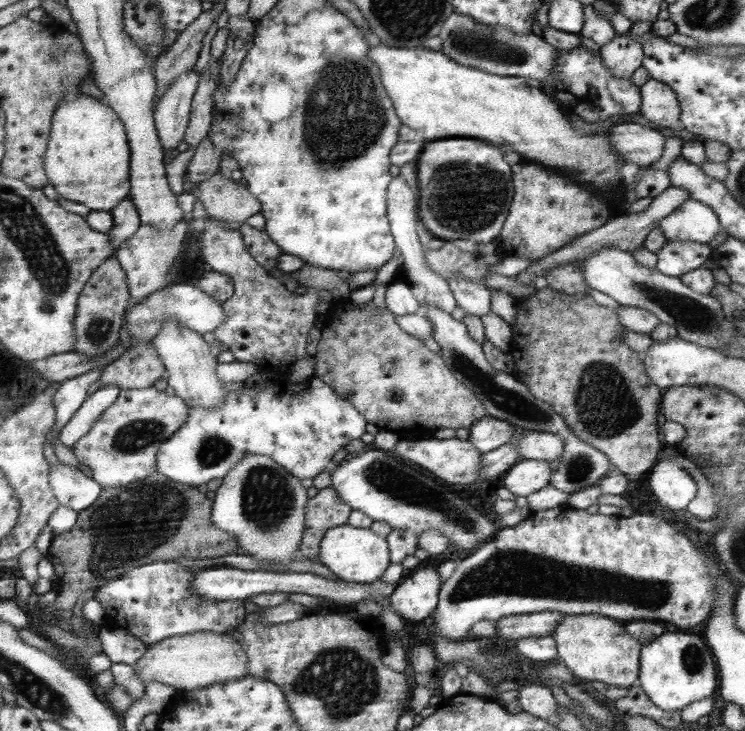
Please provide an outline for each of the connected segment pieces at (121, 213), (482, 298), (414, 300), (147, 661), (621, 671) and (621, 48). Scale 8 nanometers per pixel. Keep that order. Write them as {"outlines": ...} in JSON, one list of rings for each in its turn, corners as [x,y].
{"outlines":[[[[128,192],[127,198],[123,199],[122,202],[110,212],[113,226],[108,232],[108,235],[110,236],[110,245],[112,246],[111,256],[113,256],[113,258],[118,246],[124,243],[126,238],[129,238],[141,223],[129,195]]],[[[452,274],[447,280],[459,308],[466,314],[481,317],[487,314],[491,289],[481,284],[469,284],[462,276]]],[[[402,278],[386,285],[385,308],[394,315],[415,313],[418,310],[419,301],[419,294]]],[[[198,631],[146,645],[145,652],[132,664],[132,669],[143,687],[157,682],[171,686],[178,693],[240,680],[249,674],[247,661],[246,652],[229,634]]],[[[601,614],[565,615],[553,628],[551,637],[554,638],[556,646],[556,658],[561,659],[579,680],[591,683],[603,682],[608,686],[625,688],[626,690],[637,683],[641,644],[626,632],[625,626],[621,623],[601,616]]],[[[616,34],[598,53],[611,74],[619,79],[630,79],[642,66],[642,45],[624,35]]]]}

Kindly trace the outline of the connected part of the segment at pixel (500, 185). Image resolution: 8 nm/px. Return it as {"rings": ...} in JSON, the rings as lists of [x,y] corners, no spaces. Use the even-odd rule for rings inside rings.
{"rings":[[[437,140],[422,148],[416,163],[416,184],[419,200],[416,202],[416,216],[435,239],[449,242],[453,239],[471,240],[481,244],[496,241],[503,220],[509,212],[513,194],[509,164],[501,158],[501,152],[473,140]]]}

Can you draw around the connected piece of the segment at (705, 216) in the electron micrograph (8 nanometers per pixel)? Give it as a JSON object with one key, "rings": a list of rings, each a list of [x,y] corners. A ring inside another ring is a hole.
{"rings":[[[687,199],[677,210],[657,224],[666,241],[683,242],[690,240],[706,244],[720,229],[713,211],[705,204]]]}

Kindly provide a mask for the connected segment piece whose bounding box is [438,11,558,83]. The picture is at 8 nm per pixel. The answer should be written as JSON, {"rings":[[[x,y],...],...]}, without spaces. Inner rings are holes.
{"rings":[[[454,11],[442,24],[438,37],[442,42],[440,51],[456,64],[482,69],[482,72],[494,73],[496,76],[513,76],[519,80],[533,79],[543,83],[551,75],[551,69],[558,60],[558,50],[547,44],[547,40],[541,36],[532,32],[518,34],[511,32],[510,28],[483,24]]]}

